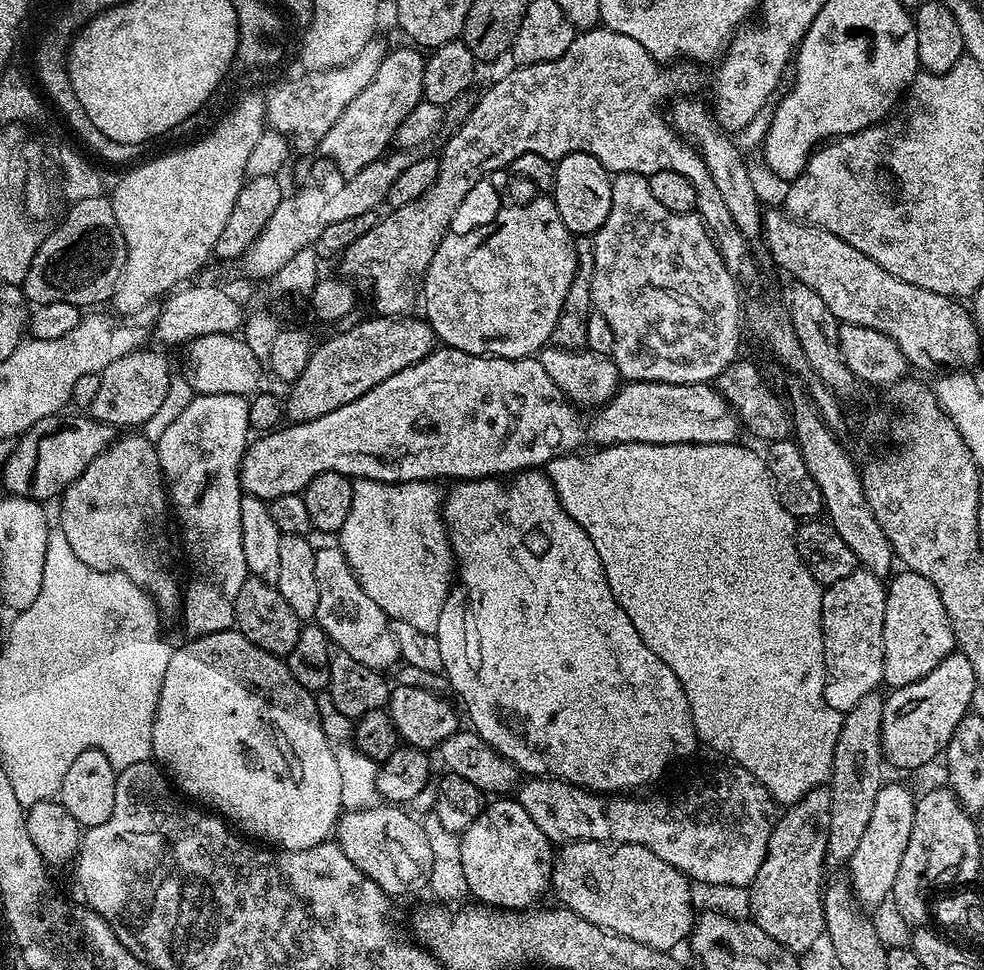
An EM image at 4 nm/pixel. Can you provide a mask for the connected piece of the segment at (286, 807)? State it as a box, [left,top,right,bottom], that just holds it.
[152,630,342,852]

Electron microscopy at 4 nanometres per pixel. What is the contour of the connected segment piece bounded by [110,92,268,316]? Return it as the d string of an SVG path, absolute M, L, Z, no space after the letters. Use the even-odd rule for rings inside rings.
M252 92L249 96L244 96L233 103L230 111L215 126L214 129L207 134L201 135L189 148L180 148L177 152L168 152L165 156L160 156L124 175L116 184L113 192L110 192L112 201L112 209L114 216L118 221L119 229L122 230L123 237L127 246L127 260L124 263L124 272L121 276L121 282L113 292L112 306L120 312L122 316L134 316L134 313L144 309L148 304L152 303L156 298L167 297L173 290L179 289L185 282L191 281L196 271L207 262L213 259L216 243L222 235L222 230L226 227L226 218L230 218L230 210L234 210L234 202L238 202L238 194L242 190L245 182L245 172L247 170L247 162L250 154L253 153L254 146L266 131L266 117L268 114L268 106L263 95Z

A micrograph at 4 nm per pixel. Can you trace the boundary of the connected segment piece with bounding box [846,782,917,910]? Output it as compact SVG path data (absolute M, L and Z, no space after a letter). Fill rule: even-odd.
M886 782L878 790L870 823L858 842L858 850L846 865L846 876L851 883L852 893L865 909L876 908L892 895L894 878L898 878L898 866L902 866L902 854L906 854L906 842L914 830L914 810L917 797L904 784Z

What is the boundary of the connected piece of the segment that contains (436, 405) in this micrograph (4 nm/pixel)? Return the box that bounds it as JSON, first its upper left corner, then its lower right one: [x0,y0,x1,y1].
[240,346,742,502]

